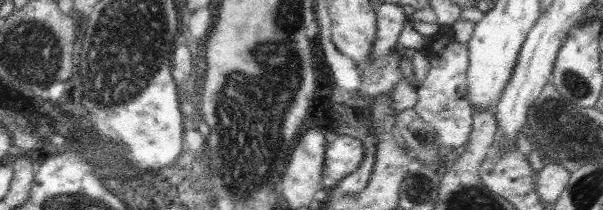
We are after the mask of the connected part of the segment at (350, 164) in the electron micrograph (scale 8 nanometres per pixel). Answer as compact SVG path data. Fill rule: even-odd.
M342 136L334 142L327 144L323 176L328 176L336 181L352 174L364 158L364 144L356 138Z

